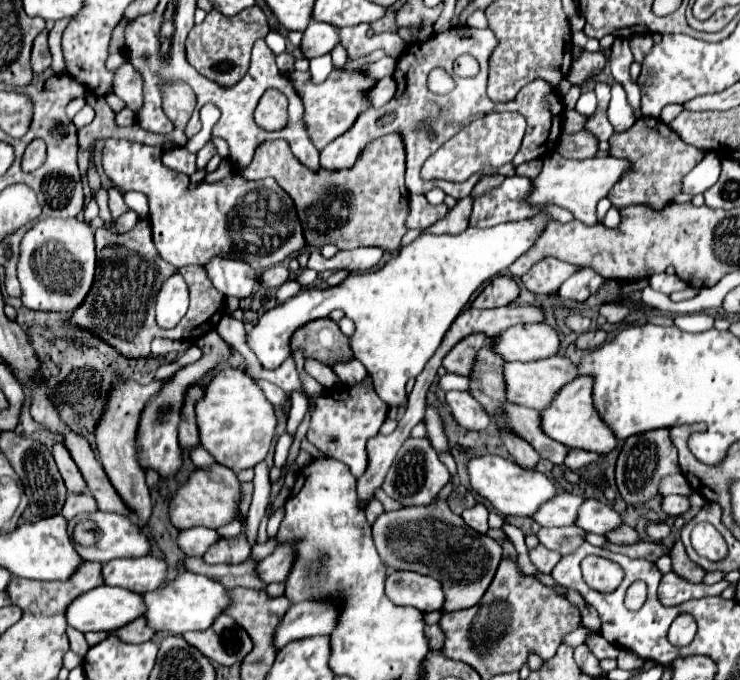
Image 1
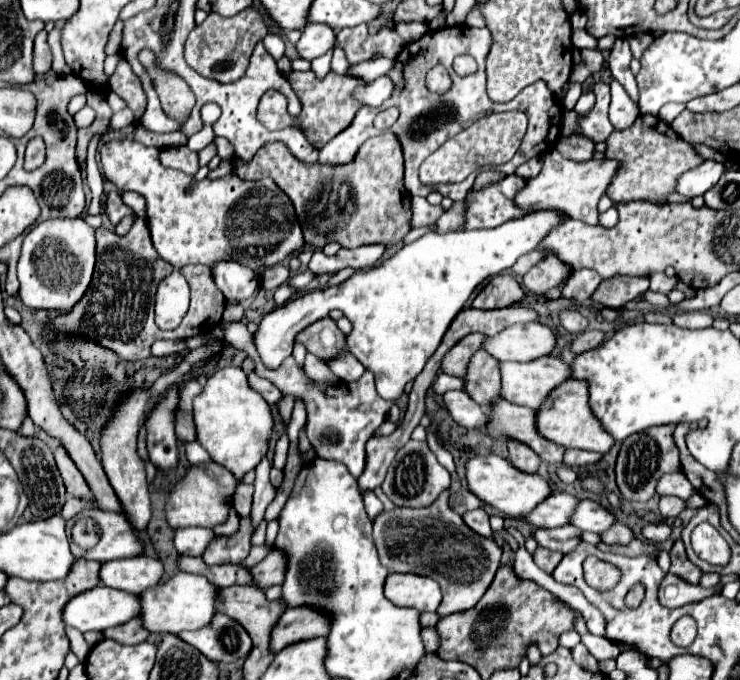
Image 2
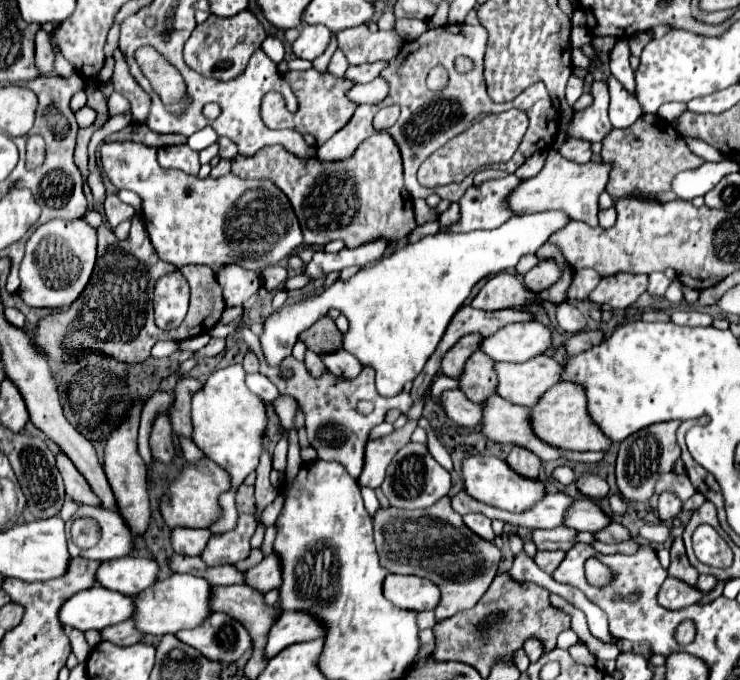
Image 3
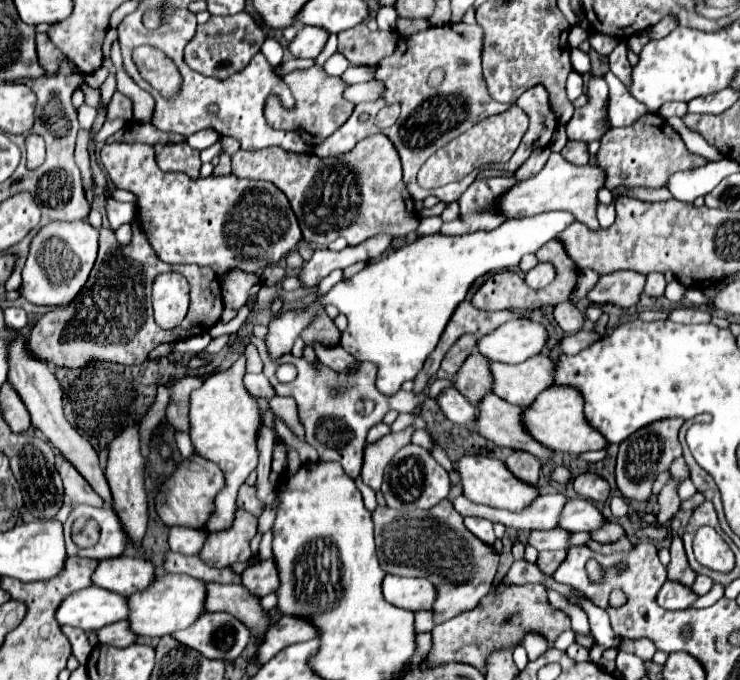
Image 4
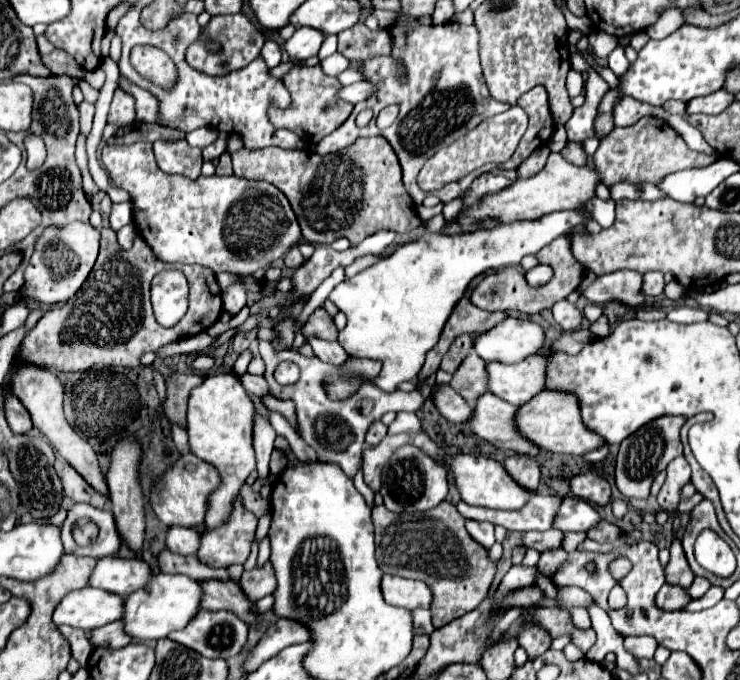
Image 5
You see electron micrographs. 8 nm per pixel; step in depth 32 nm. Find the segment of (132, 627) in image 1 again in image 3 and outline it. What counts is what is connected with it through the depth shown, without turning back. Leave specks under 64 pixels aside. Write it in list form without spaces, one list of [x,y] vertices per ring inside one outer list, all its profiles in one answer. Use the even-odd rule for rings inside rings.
[[[124,620],[120,624],[102,628],[100,636],[102,636],[102,640],[118,644],[118,646],[132,646],[132,644],[136,644],[136,642],[142,640],[142,632],[134,632],[132,620]]]

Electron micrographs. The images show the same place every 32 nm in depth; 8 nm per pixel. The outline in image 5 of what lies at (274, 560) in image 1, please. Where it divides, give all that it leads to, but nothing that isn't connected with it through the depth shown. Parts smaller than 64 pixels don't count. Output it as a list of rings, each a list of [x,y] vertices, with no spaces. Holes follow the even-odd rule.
[[[266,564],[264,568],[254,568],[250,572],[244,572],[240,578],[240,588],[250,602],[256,602],[272,594],[276,588],[276,580],[270,564]]]

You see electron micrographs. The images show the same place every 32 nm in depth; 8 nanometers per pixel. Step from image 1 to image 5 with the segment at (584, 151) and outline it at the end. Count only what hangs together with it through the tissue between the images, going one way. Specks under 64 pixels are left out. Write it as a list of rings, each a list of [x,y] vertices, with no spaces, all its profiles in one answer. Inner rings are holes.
[[[568,142],[564,148],[562,148],[562,152],[560,152],[568,162],[572,162],[572,164],[576,164],[576,166],[584,166],[586,164],[586,154],[584,154],[584,150],[582,150],[582,146],[578,144],[578,142]]]

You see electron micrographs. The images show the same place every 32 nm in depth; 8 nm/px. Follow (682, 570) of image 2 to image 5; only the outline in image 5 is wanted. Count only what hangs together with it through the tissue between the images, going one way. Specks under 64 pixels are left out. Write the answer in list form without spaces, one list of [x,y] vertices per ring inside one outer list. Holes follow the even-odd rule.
[[[674,540],[670,546],[670,562],[664,568],[664,576],[666,576],[666,584],[680,586],[680,588],[688,588],[694,580],[694,574],[686,564],[686,556],[682,552],[680,540]]]

